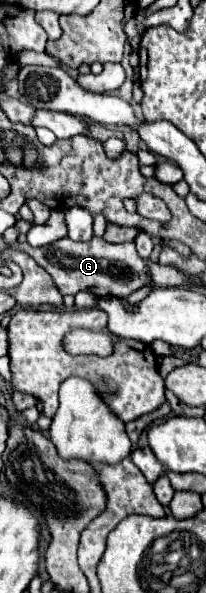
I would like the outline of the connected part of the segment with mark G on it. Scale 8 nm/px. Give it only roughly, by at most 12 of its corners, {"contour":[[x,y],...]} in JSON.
{"contour":[[16,242],[62,296],[126,298],[150,282],[132,242]]}

